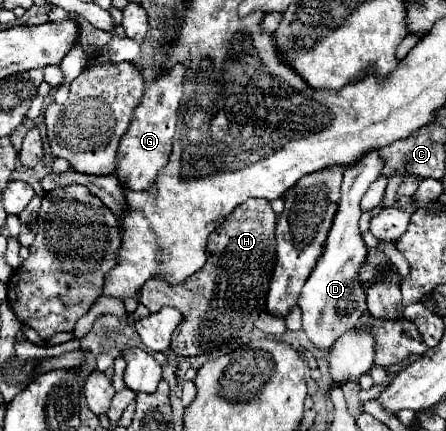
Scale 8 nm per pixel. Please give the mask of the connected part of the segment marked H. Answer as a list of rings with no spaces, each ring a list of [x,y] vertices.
[[[249,199],[241,207],[235,207],[233,213],[217,227],[207,241],[207,263],[193,273],[185,283],[169,285],[165,279],[149,279],[141,289],[143,305],[149,311],[159,311],[165,305],[173,305],[183,313],[183,323],[175,329],[171,337],[171,349],[183,357],[195,357],[227,347],[231,341],[241,339],[253,329],[259,313],[265,309],[265,299],[269,291],[269,281],[275,269],[275,211],[265,199]]]

